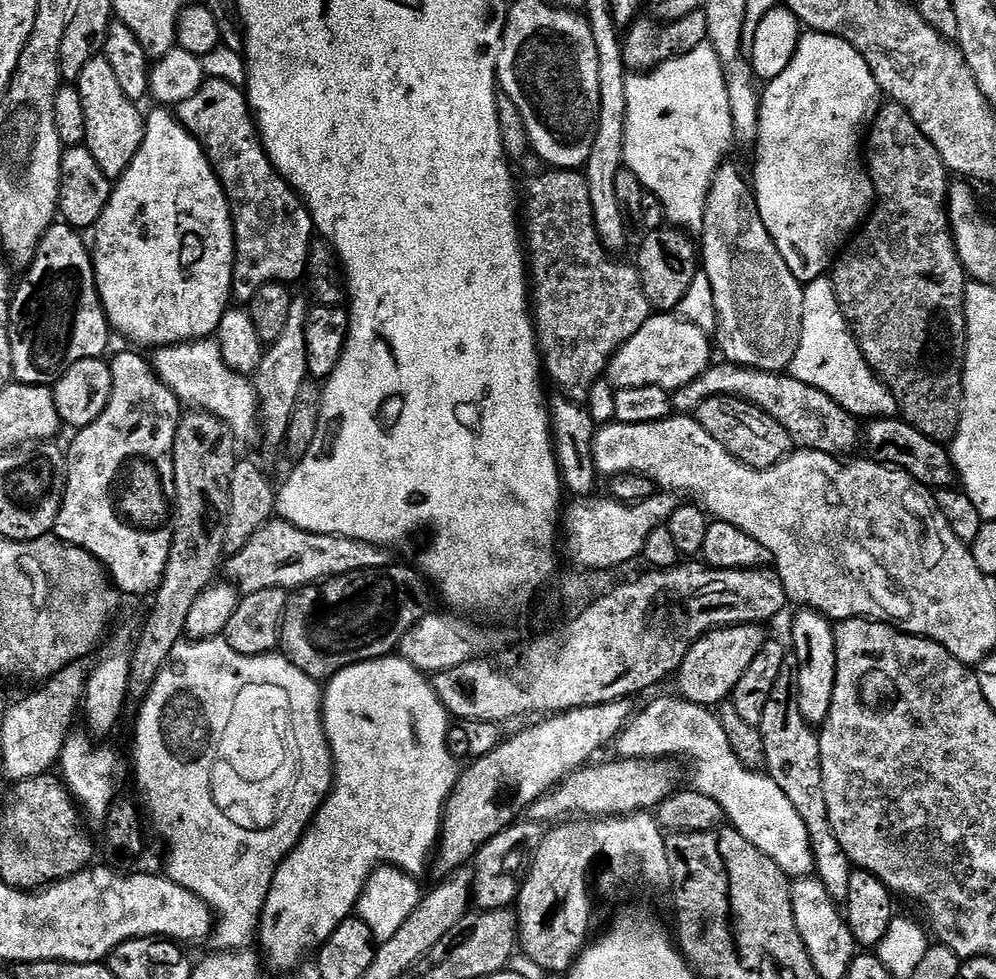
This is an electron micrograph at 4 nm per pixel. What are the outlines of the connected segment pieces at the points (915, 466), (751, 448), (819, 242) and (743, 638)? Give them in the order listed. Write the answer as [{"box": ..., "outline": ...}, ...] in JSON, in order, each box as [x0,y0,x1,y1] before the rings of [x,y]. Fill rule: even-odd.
[{"box":[862,419,954,490],"outline":[[[873,419],[868,433],[863,433],[862,444],[868,447],[867,459],[873,460],[883,468],[892,468],[895,472],[905,472],[917,485],[927,486],[932,490],[953,487],[954,469],[952,457],[935,440],[926,438],[903,419]],[[953,480],[953,481],[952,481]],[[929,484],[929,485],[928,485]],[[932,487],[932,488],[931,488]]]},{"box":[698,396,793,469],"outline":[[[715,396],[704,401],[700,405],[698,419],[700,426],[705,428],[735,460],[740,460],[751,468],[761,469],[774,466],[789,455],[793,447],[787,430],[778,422],[774,422],[770,414],[737,400],[735,396]]]},{"box":[750,31,882,286],"outline":[[[813,31],[801,35],[800,44],[792,55],[790,66],[786,66],[786,70],[782,70],[782,74],[778,74],[778,78],[767,81],[765,88],[768,89],[763,89],[762,95],[759,97],[759,120],[754,141],[756,165],[752,168],[752,176],[750,172],[750,187],[756,198],[756,209],[760,215],[760,221],[766,226],[770,238],[778,246],[778,254],[782,254],[782,258],[786,258],[786,266],[790,266],[794,278],[798,278],[801,284],[807,286],[812,281],[821,279],[829,271],[834,254],[839,253],[849,243],[850,237],[867,221],[875,205],[876,187],[872,185],[872,179],[867,174],[861,148],[866,125],[875,117],[881,107],[882,93],[870,66],[853,44],[847,44],[841,36],[828,36],[824,32]]]},{"box":[676,625,766,708],"outline":[[[736,625],[718,628],[700,637],[685,652],[684,660],[676,672],[679,695],[690,703],[714,708],[727,701],[741,681],[746,669],[766,643],[766,635],[759,625]]]}]

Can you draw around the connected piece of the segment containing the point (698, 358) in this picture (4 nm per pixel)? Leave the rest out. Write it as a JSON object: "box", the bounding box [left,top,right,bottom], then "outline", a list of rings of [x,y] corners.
{"box":[606,314,714,390],"outline":[[[653,314],[648,317],[647,320],[641,323],[640,327],[636,329],[636,333],[629,338],[624,345],[620,347],[615,354],[612,355],[612,359],[608,362],[608,367],[606,369],[606,379],[609,384],[612,385],[613,389],[617,388],[645,388],[646,386],[654,386],[655,388],[662,388],[665,390],[675,390],[686,386],[690,382],[694,382],[694,378],[698,378],[710,365],[713,363],[714,357],[712,357],[712,348],[714,352],[714,344],[710,341],[709,333],[702,331],[698,325],[692,324],[686,319],[681,318],[676,314]]]}

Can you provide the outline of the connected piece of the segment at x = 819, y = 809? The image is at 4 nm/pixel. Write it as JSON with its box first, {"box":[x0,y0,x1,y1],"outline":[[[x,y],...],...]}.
{"box":[758,655,854,902],"outline":[[[785,655],[780,680],[774,686],[768,705],[764,707],[764,717],[758,726],[764,739],[763,767],[767,776],[785,792],[808,827],[807,843],[810,845],[815,875],[826,886],[833,900],[844,902],[848,899],[848,887],[854,868],[849,864],[848,856],[842,850],[828,821],[824,775],[820,765],[820,738],[813,725],[800,713],[794,687],[796,669],[795,655]]]}

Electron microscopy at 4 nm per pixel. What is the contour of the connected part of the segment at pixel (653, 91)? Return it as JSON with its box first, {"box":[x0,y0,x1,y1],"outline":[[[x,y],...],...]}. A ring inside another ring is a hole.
{"box":[623,42,735,230],"outline":[[[708,42],[699,44],[690,54],[674,58],[670,62],[661,64],[658,68],[653,68],[650,72],[643,74],[632,74],[627,77],[625,82],[626,92],[626,114],[624,128],[624,153],[623,167],[628,169],[637,176],[638,182],[641,184],[645,193],[653,192],[660,199],[660,204],[664,207],[664,212],[668,215],[667,223],[675,226],[680,230],[696,230],[703,229],[704,211],[706,210],[706,198],[708,191],[712,185],[712,178],[721,164],[725,163],[728,151],[734,145],[735,128],[731,118],[730,97],[727,94],[727,80],[725,78],[725,66],[720,63],[712,45]]]}

